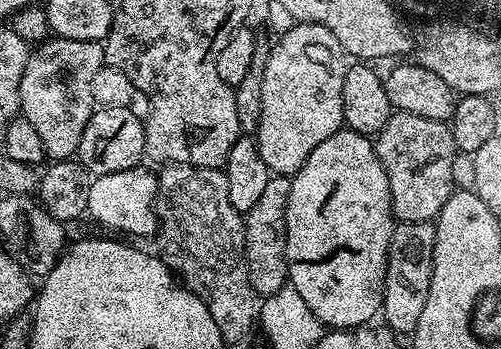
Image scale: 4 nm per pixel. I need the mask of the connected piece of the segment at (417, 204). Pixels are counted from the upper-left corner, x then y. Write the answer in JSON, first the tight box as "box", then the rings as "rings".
{"box":[373,112,456,222],"rings":[[[394,112],[391,113],[388,124],[378,130],[373,144],[376,156],[380,164],[384,164],[384,172],[388,176],[390,203],[395,219],[398,222],[434,222],[456,189],[452,180],[452,160],[456,147],[449,125],[440,120],[428,120],[424,116]]]}

